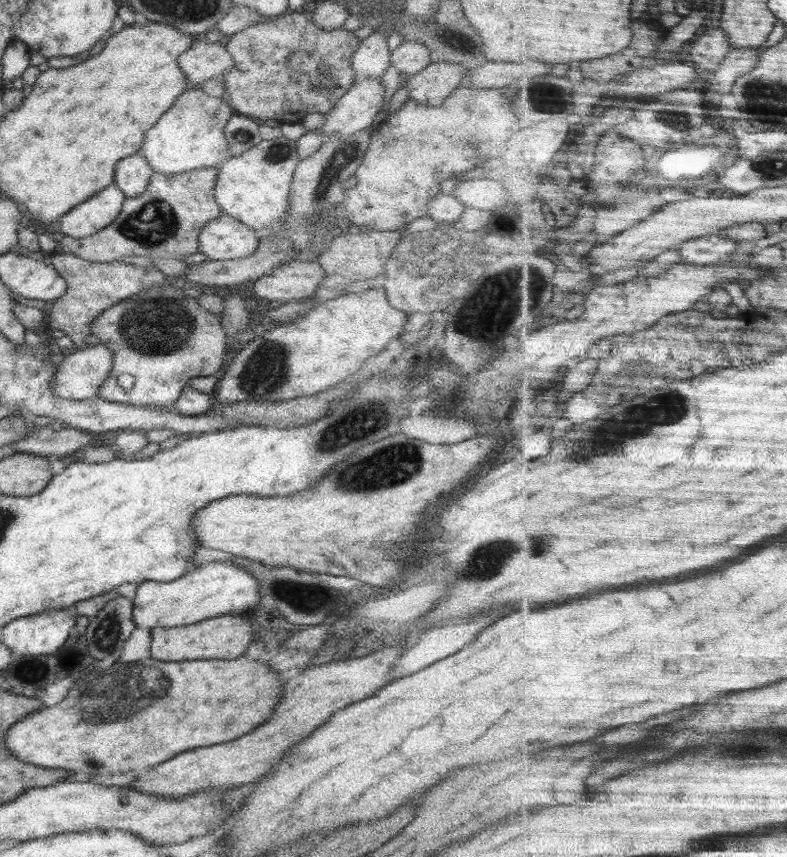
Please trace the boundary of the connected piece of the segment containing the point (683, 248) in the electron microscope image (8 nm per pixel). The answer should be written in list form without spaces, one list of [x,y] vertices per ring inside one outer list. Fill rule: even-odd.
[[[719,234],[698,237],[678,245],[677,248],[689,265],[714,265],[714,262],[726,260],[730,254],[736,252],[739,242]]]

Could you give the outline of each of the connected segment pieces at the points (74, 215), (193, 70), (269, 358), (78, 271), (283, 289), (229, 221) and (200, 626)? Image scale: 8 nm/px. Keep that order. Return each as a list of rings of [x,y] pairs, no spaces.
[[[116,183],[106,186],[93,198],[83,201],[61,217],[62,235],[82,239],[93,236],[112,225],[121,212],[124,200],[124,193]]]
[[[199,37],[178,56],[178,66],[186,74],[190,86],[202,86],[224,76],[224,71],[234,67],[234,60],[224,42],[210,43]]]
[[[374,284],[370,289],[358,293],[340,293],[340,296],[336,298],[326,299],[322,304],[316,304],[314,308],[308,310],[308,314],[304,314],[304,316],[301,316],[299,319],[283,325],[263,328],[261,333],[258,334],[255,339],[246,343],[244,348],[242,347],[240,352],[238,352],[237,356],[230,361],[228,370],[219,375],[218,384],[213,394],[214,407],[217,407],[217,405],[222,406],[224,403],[237,403],[242,401],[261,403],[266,401],[278,402],[300,397],[314,396],[314,394],[325,391],[327,388],[330,388],[330,386],[355,378],[362,371],[360,370],[360,366],[364,366],[364,364],[368,366],[371,363],[371,359],[379,352],[382,352],[392,339],[398,338],[404,330],[404,325],[407,321],[406,318],[408,318],[406,312],[398,312],[396,308],[392,308],[392,306],[388,304],[388,300],[386,300],[384,294],[385,290],[382,290],[382,286],[379,284]]]
[[[54,254],[50,266],[67,284],[66,292],[56,299],[48,312],[47,325],[52,330],[62,330],[72,342],[74,348],[86,348],[85,338],[90,334],[90,325],[94,319],[108,307],[154,285],[168,287],[172,280],[164,276],[156,268],[143,268],[132,264],[123,264],[118,261],[110,263],[91,262],[71,254]]]
[[[291,260],[280,264],[273,274],[251,282],[248,294],[266,300],[279,300],[282,304],[315,297],[322,279],[323,269],[313,260]]]
[[[222,214],[201,229],[198,252],[216,261],[246,258],[259,247],[258,235],[232,216]]]
[[[246,615],[215,616],[182,627],[151,629],[150,657],[162,661],[232,660],[245,654],[255,631]]]

